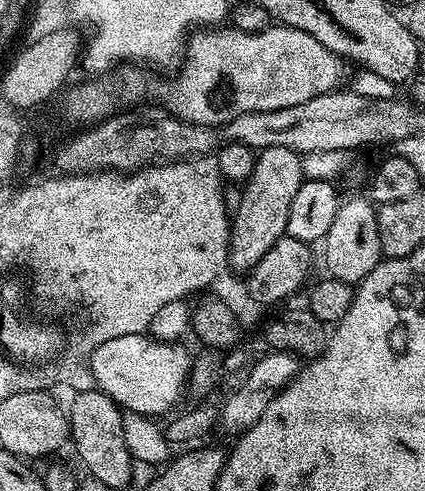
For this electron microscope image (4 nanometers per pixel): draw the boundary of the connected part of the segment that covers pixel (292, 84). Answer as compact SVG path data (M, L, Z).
M272 23L257 33L247 33L235 27L204 27L189 36L182 64L173 76L177 77L164 93L163 108L192 125L223 127L230 119L250 111L278 111L333 92L343 82L340 80L344 77L344 65L342 58L322 47L314 35L289 25Z

